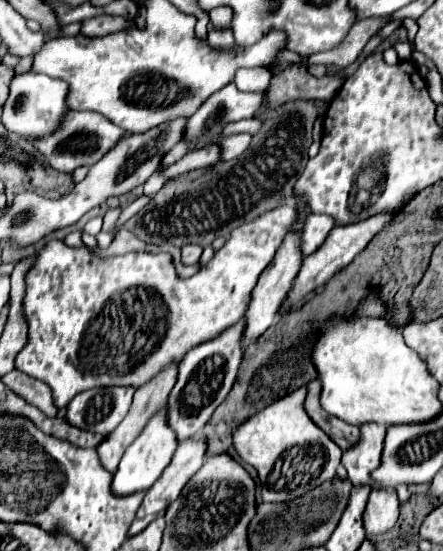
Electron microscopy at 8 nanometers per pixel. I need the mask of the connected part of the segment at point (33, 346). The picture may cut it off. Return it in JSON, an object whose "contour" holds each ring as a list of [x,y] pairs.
{"contour":[[[282,205],[256,221],[244,223],[230,233],[226,245],[214,253],[206,267],[194,277],[178,279],[172,275],[162,285],[162,259],[172,259],[168,253],[126,253],[114,257],[98,257],[88,247],[68,247],[60,239],[48,241],[38,253],[36,261],[24,275],[26,295],[22,309],[28,321],[28,343],[16,355],[16,369],[50,385],[54,405],[64,409],[72,397],[94,387],[142,387],[162,367],[178,365],[180,359],[196,345],[210,341],[242,319],[250,301],[250,293],[258,275],[270,265],[282,239],[292,231],[298,221],[296,207]]]}

